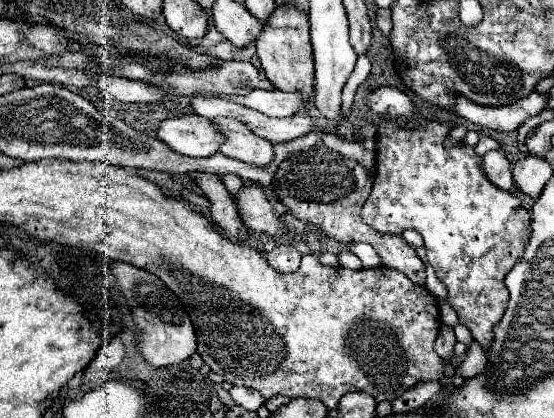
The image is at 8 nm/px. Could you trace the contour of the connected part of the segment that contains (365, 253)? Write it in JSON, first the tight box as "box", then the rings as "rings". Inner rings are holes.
{"box":[347,243,381,269],"rings":[[[349,243],[347,247],[349,247],[351,253],[355,253],[363,261],[365,269],[369,269],[369,267],[381,267],[381,259],[379,259],[377,251],[371,245],[367,245],[367,243]]]}

